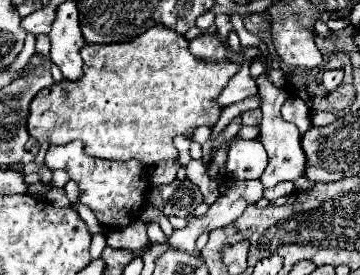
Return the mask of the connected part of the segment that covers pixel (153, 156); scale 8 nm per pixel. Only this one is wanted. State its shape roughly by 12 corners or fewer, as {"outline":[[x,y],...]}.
{"outline":[[167,26],[85,44],[31,102],[39,142],[147,166],[213,128],[235,62]]}

